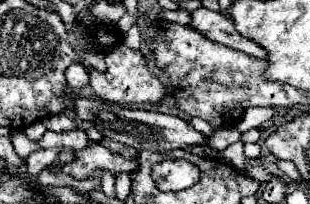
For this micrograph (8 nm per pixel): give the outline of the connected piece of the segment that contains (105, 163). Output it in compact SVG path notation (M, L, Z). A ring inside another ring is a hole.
M88 143L84 149L74 149L74 159L62 165L62 173L72 175L74 179L90 179L94 171L110 171L114 177L120 173L134 173L138 167L136 159L126 159L102 143Z

